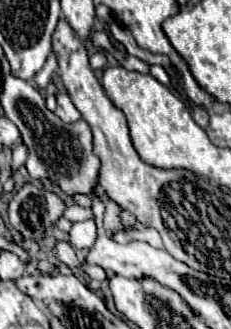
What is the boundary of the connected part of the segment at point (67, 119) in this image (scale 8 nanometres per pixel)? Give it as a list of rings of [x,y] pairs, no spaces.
[[[56,93],[56,115],[64,121],[64,123],[74,123],[74,121],[78,121],[80,119],[80,113],[78,113],[78,109],[74,107],[74,103],[70,101],[70,97],[68,97],[68,93]]]

